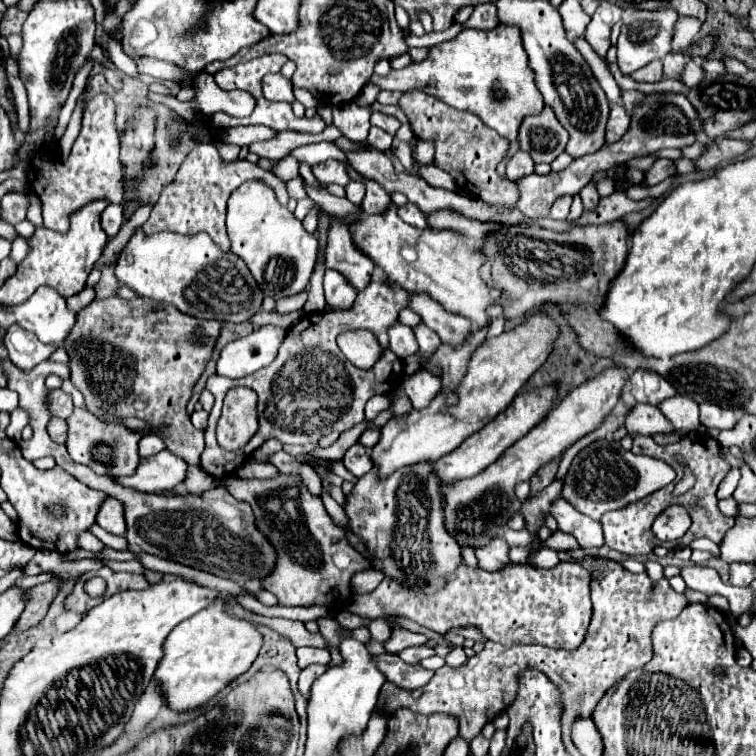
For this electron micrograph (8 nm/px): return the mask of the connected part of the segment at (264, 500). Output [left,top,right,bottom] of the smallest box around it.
[224,474,370,606]

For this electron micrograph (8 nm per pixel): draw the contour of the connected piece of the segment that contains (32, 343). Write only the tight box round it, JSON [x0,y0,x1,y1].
[6,326,56,370]

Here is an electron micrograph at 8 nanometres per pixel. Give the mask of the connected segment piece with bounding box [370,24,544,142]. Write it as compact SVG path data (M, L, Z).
M496 26L494 30L462 30L454 40L432 46L426 60L410 64L402 70L392 70L386 76L372 74L372 84L382 90L412 90L422 88L456 110L468 110L482 118L502 138L514 142L518 128L528 114L540 114L544 100L534 84L534 74L528 68L528 56L520 42L516 26Z

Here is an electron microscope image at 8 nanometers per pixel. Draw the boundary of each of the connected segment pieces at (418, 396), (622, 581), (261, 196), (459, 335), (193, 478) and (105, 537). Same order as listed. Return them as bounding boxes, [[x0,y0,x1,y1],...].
[[404,368,440,410],[376,558,688,742],[228,182,318,298],[410,294,474,346],[186,466,218,494],[88,524,128,550]]

